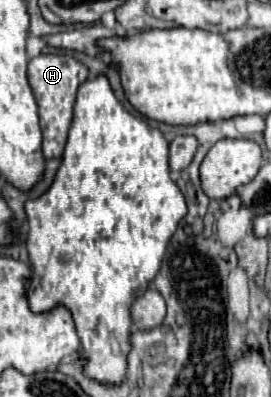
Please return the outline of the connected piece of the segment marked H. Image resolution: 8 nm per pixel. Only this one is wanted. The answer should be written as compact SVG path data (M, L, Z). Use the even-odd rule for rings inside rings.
M39 54L29 62L29 84L33 88L37 106L39 106L39 120L43 130L43 156L49 158L61 158L67 142L67 132L73 120L73 106L75 106L75 94L79 86L87 80L87 68L85 64L77 62L71 56L63 54Z

